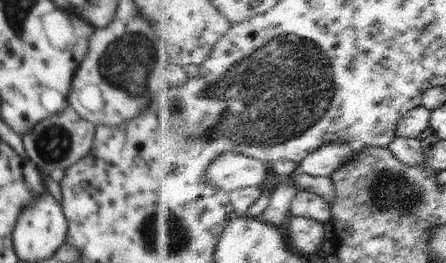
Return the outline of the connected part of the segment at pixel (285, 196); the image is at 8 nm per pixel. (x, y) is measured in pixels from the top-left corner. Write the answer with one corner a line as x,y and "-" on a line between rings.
296,178
281,184
272,195
272,204
263,214
263,219
277,228
285,229
292,212
292,204
302,190
297,188

